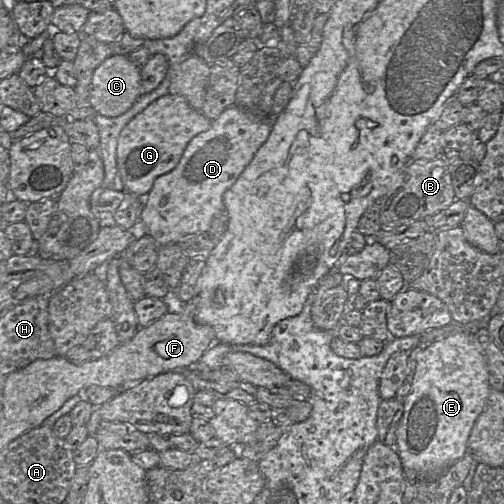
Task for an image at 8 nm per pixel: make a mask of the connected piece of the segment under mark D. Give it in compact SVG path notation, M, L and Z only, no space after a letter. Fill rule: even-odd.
M233 105L213 120L207 131L190 140L176 167L155 179L142 206L139 218L146 225L147 234L154 238L159 247L210 229L213 218L225 213L223 194L250 163L255 153L268 139L271 130L272 117L258 116Z

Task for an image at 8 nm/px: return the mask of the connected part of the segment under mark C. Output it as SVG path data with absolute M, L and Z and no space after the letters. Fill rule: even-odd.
M113 54L94 71L89 103L96 114L118 117L141 96L140 68L127 55Z

